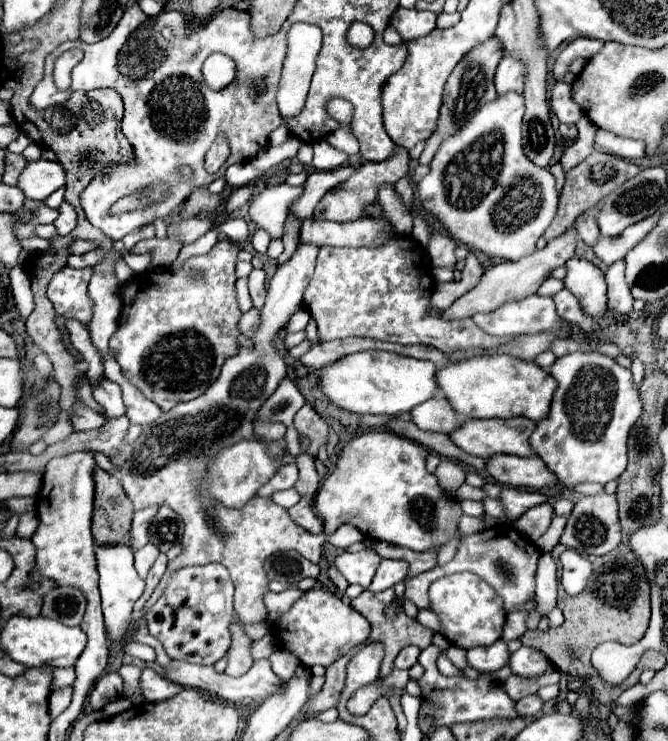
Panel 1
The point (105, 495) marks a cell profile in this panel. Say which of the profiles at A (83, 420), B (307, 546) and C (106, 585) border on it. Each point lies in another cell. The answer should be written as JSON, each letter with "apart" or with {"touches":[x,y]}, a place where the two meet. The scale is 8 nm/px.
{"A":"apart","B":{"touches":[125,492]},"C":{"touches":[110,543]}}

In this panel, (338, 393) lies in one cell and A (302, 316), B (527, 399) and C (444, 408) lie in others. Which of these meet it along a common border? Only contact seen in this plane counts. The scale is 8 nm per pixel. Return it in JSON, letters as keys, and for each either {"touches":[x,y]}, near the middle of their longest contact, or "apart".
{"A":"apart","B":{"touches":[435,380]},"C":{"touches":[423,401]}}

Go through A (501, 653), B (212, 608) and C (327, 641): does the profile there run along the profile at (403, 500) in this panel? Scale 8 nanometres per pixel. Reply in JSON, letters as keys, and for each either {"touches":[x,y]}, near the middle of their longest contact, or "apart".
{"A":"apart","B":"apart","C":"apart"}

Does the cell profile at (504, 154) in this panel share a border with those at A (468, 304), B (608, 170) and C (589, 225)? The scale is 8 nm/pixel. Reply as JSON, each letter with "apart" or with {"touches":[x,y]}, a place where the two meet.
{"A":{"touches":[516,260]},"B":{"touches":[553,217]},"C":"apart"}

